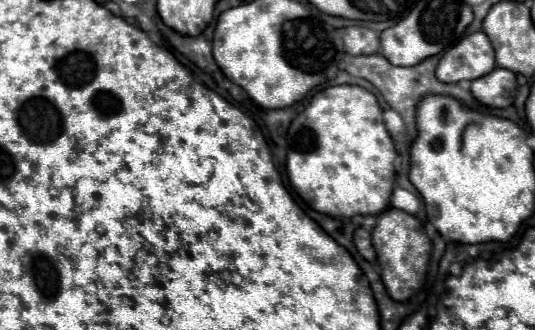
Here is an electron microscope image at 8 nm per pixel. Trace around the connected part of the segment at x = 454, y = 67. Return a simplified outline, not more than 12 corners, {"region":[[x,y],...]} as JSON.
{"region":[[484,32],[464,36],[436,68],[442,82],[476,80],[496,66]]}

